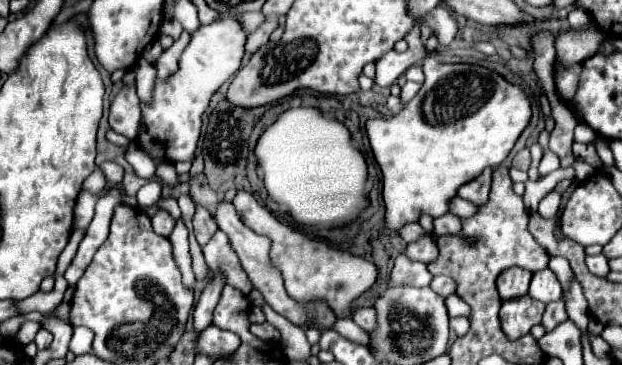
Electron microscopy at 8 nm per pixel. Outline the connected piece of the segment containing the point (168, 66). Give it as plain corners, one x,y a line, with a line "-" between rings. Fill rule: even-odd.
183,32
183,36
181,36
179,40
175,40
175,44
161,54
161,58
159,58
159,62
157,62
157,78
169,80
169,76
177,70
181,50
189,44
189,40
191,40
191,34
189,34
189,32

